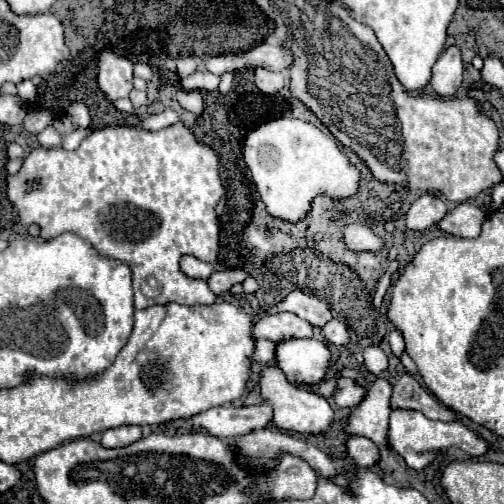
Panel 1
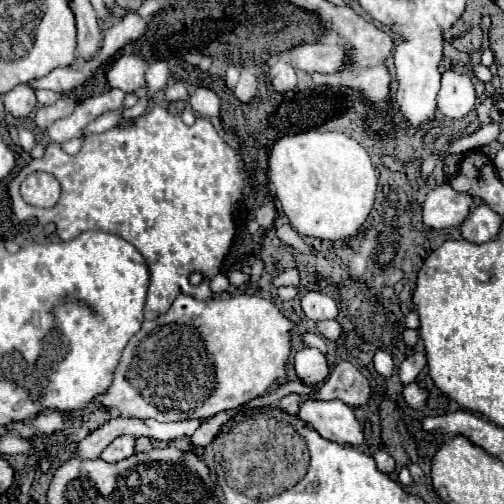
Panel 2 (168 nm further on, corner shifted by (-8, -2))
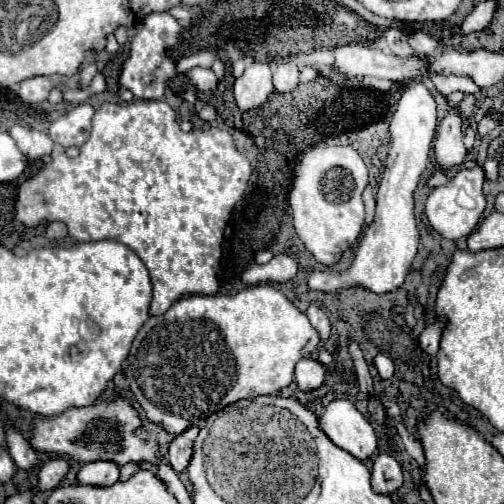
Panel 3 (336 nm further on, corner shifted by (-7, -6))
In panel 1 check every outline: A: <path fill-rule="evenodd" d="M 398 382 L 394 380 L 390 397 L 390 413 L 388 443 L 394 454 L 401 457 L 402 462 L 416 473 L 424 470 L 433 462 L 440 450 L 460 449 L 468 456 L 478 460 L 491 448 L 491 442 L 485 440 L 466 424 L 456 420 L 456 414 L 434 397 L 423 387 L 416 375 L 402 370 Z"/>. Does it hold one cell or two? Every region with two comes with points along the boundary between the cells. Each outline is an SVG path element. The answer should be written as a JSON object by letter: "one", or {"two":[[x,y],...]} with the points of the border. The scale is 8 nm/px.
{"A":{"two":[[392,409],[416,409],[431,419],[455,420]]}}

